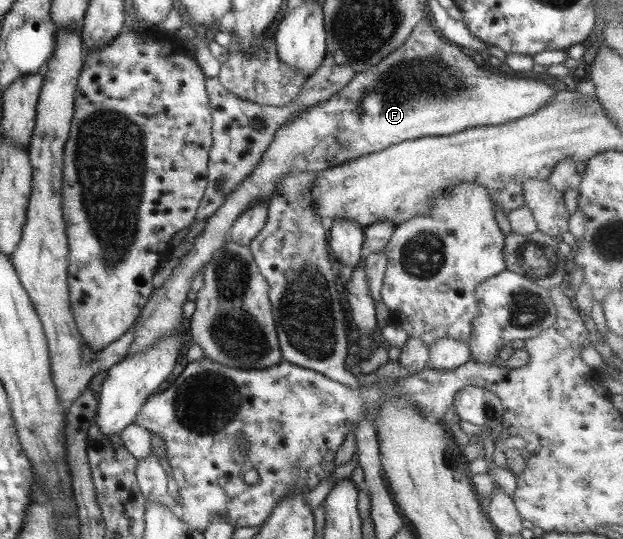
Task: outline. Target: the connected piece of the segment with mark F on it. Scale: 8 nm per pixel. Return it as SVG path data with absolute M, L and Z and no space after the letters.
M422 19L413 28L410 36L393 50L393 53L386 55L376 66L371 66L365 73L354 74L351 81L337 90L325 100L310 106L301 111L289 124L281 125L276 131L265 150L261 155L255 168L225 197L221 206L214 210L214 213L205 221L205 227L193 241L192 249L179 261L179 265L173 268L171 278L163 281L159 288L154 289L137 320L132 324L133 341L127 348L126 356L137 354L145 348L151 348L161 336L173 334L180 328L184 321L181 315L181 306L187 300L186 294L190 290L193 274L200 274L205 262L211 258L213 250L225 244L227 238L225 232L241 214L241 210L247 210L253 200L269 200L269 194L273 192L273 186L277 186L277 180L289 170L293 172L317 172L332 166L338 166L343 162L351 161L365 154L375 153L384 150L386 147L415 140L422 137L449 136L462 130L477 126L497 126L517 120L547 105L547 101L557 94L551 86L537 80L525 78L506 78L504 74L495 75L485 72L476 62L471 62L459 47L449 43L439 32L435 32L426 19Z

